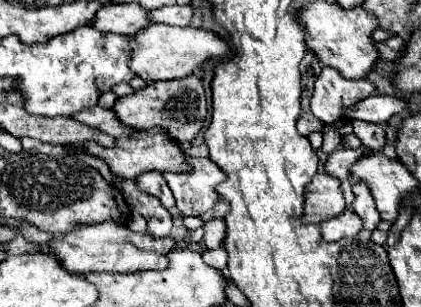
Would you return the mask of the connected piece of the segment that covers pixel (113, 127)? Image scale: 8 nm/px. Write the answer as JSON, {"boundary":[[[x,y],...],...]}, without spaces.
{"boundary":[[[93,107],[93,109],[83,109],[81,113],[73,113],[73,119],[79,123],[85,123],[89,127],[95,127],[111,137],[129,137],[135,129],[129,129],[127,125],[123,125],[121,121],[117,121],[117,117],[113,117],[115,113],[111,113],[111,109],[103,109],[103,107]]]}

